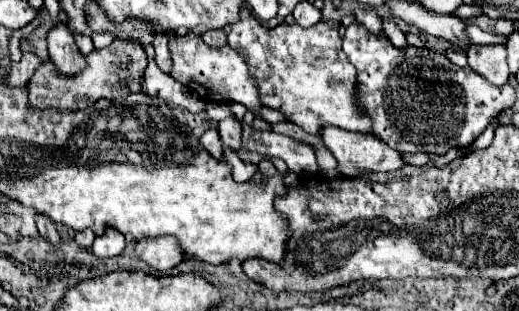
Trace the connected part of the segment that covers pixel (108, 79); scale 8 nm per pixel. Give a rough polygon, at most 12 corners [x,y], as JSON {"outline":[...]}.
{"outline":[[118,39],[78,77],[46,61],[28,83],[32,109],[78,111],[138,93],[146,53]]}

